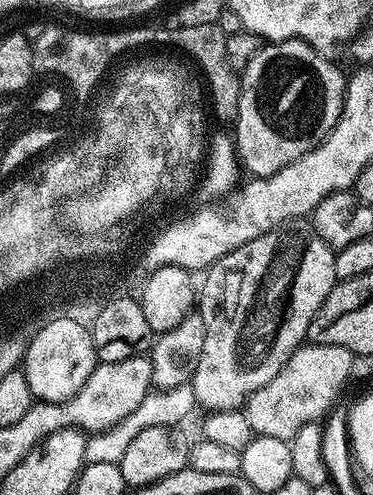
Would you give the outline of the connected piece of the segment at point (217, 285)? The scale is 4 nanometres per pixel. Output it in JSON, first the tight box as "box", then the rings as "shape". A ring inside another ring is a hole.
{"box":[191,219,338,414],"shape":[[[294,219],[282,225],[280,229],[267,231],[267,235],[259,235],[259,239],[251,239],[251,243],[231,251],[204,270],[205,282],[202,285],[200,282],[199,285],[199,312],[204,328],[203,355],[199,355],[199,363],[195,367],[191,382],[193,394],[202,410],[205,408],[205,411],[210,414],[240,410],[252,393],[259,391],[259,387],[267,387],[267,383],[271,383],[271,379],[275,379],[275,375],[279,375],[279,371],[287,363],[287,359],[291,359],[294,351],[301,348],[303,342],[308,338],[310,323],[315,319],[319,307],[323,307],[323,299],[327,299],[327,295],[338,282],[335,275],[334,256],[334,250],[330,249],[327,243],[323,243],[323,239],[319,239],[319,235],[313,237],[300,219]]]}

